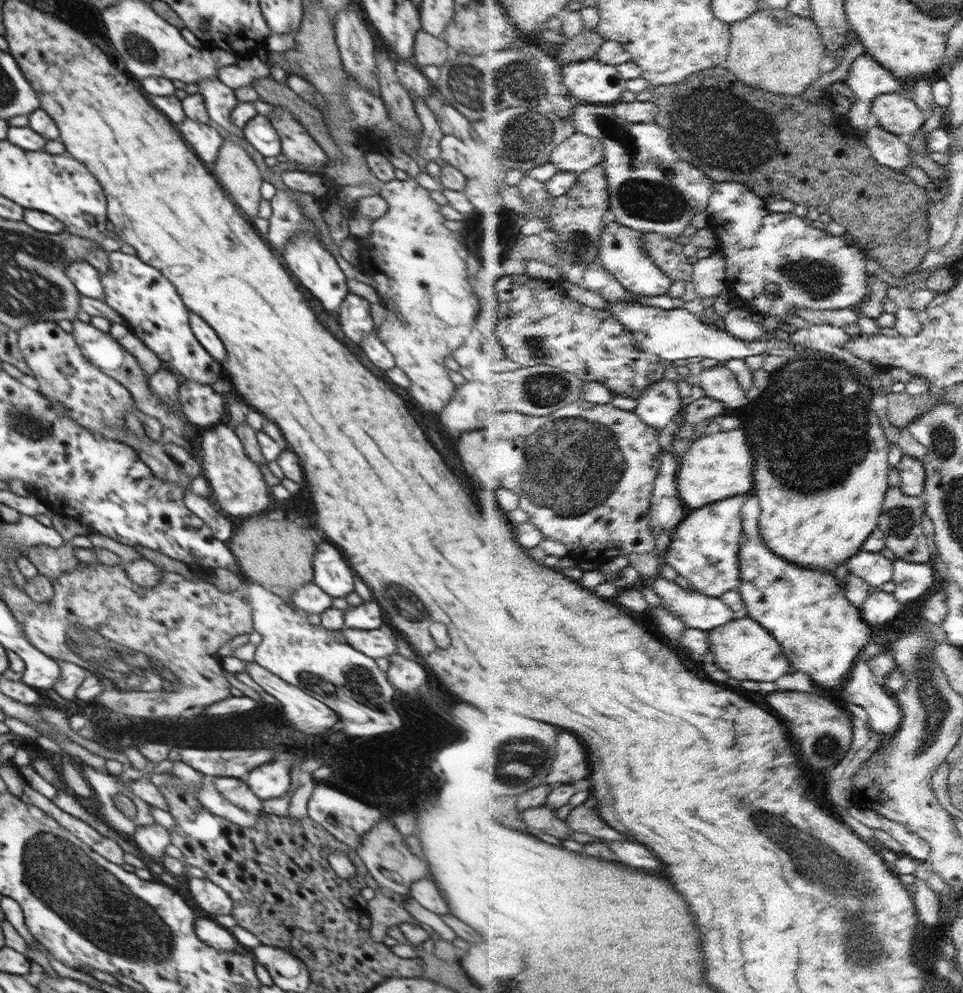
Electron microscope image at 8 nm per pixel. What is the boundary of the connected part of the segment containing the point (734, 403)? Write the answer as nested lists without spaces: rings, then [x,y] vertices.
[[[717,365],[704,369],[699,377],[703,395],[725,402],[727,408],[740,410],[748,402],[748,391],[742,388],[738,376],[730,368]]]

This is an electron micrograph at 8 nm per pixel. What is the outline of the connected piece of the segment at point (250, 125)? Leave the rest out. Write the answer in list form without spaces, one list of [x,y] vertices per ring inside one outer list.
[[[257,114],[243,128],[247,142],[264,157],[277,157],[282,153],[278,133],[267,117]]]

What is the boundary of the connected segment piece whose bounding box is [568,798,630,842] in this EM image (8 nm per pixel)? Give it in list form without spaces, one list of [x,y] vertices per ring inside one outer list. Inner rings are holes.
[[[590,798],[584,806],[575,808],[568,816],[571,827],[578,832],[585,832],[592,836],[596,836],[606,842],[614,840],[628,840],[630,836],[618,832],[616,828],[612,828],[598,812],[598,800]]]

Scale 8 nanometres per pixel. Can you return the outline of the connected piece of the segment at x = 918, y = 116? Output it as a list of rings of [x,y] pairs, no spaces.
[[[897,93],[877,96],[873,100],[873,114],[886,130],[900,136],[907,134],[911,139],[918,136],[928,118],[914,98]]]

